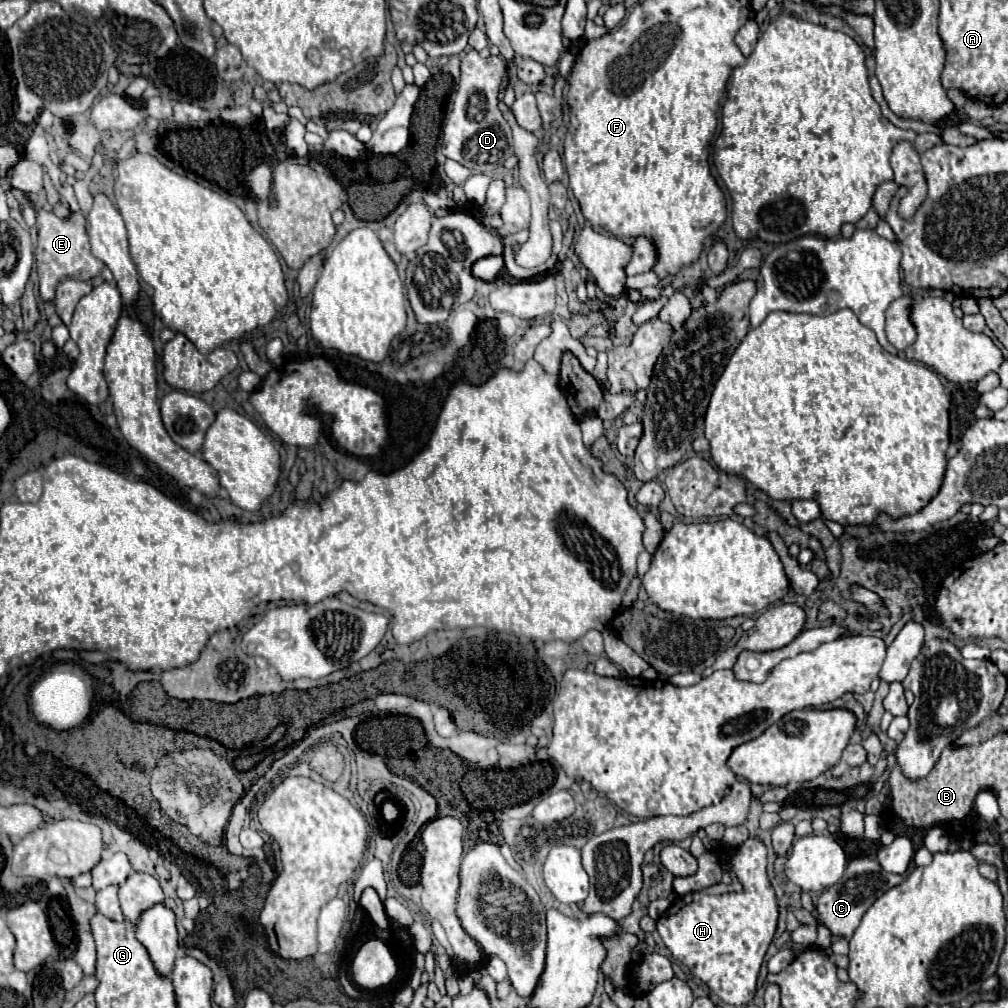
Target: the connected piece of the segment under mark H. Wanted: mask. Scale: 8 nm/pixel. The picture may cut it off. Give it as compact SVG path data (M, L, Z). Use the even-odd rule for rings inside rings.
M758 837L746 839L736 847L736 853L730 855L730 869L736 873L738 881L742 883L740 893L726 893L718 897L688 893L684 897L676 897L672 905L656 921L656 929L664 939L664 945L670 949L670 953L680 963L684 963L692 971L692 975L696 975L702 983L706 983L710 991L714 991L722 1001L728 1001L730 1005L746 1005L754 997L758 971L778 925L778 901L766 873L766 863L768 863L766 855L768 849L764 841L760 841Z

